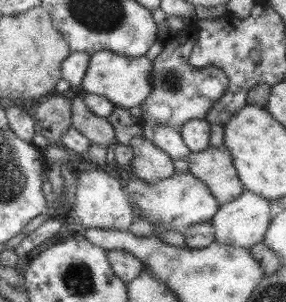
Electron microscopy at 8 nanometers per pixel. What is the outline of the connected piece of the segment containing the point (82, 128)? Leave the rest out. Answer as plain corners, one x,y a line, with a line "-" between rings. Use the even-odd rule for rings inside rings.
74,97
70,101
71,122
75,130
87,137
91,143
101,144
107,148
109,144
117,144
115,129
106,118
93,114
79,97

